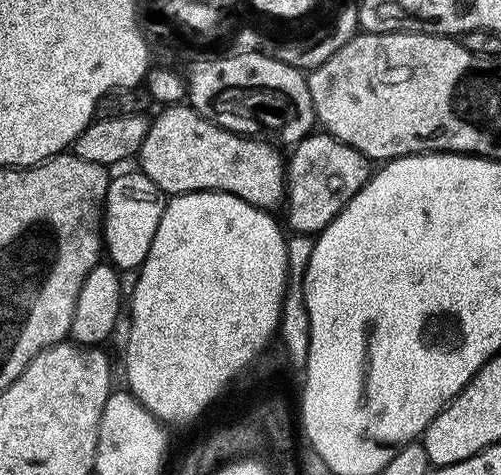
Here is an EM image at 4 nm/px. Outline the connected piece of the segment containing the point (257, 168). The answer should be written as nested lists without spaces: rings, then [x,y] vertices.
[[[188,104],[166,106],[160,113],[157,119],[154,117],[149,123],[149,131],[141,145],[139,170],[161,189],[162,194],[176,196],[213,190],[217,194],[235,196],[266,212],[276,211],[276,206],[278,209],[284,203],[287,162],[271,143],[260,142],[262,139],[257,136],[236,134],[227,128],[216,126]]]

